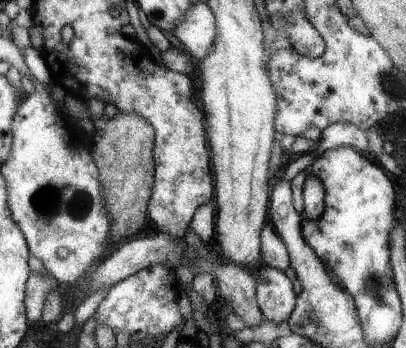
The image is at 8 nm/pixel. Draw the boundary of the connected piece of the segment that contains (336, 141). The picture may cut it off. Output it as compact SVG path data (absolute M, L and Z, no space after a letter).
M336 122L322 129L320 142L317 142L315 148L325 151L339 146L352 146L356 150L371 153L366 133L367 131L360 130L352 124Z

